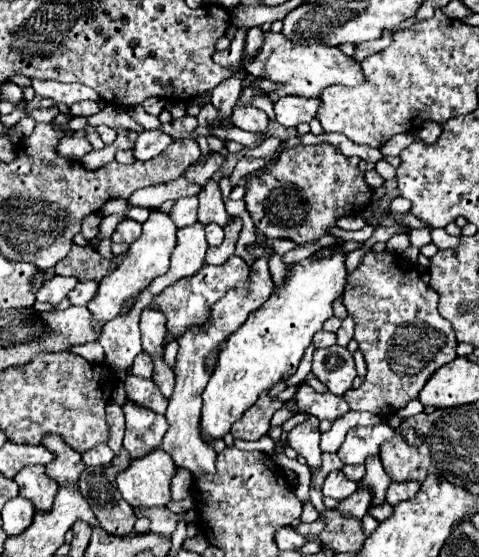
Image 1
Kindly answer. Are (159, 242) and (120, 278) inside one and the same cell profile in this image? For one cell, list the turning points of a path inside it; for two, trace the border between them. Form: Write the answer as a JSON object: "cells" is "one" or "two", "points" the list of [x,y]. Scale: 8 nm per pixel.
{"cells":"one","points":[[138,265]]}

